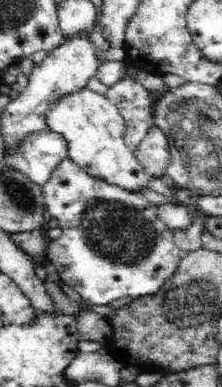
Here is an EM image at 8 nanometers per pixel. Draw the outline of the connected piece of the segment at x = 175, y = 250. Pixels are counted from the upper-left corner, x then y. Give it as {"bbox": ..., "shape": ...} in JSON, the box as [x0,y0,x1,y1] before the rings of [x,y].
{"bbox":[40,158,185,305],"shape":[[[69,158],[61,160],[49,180],[40,187],[48,217],[57,219],[63,231],[60,238],[45,246],[47,259],[59,273],[59,279],[71,286],[87,303],[113,305],[150,295],[175,274],[185,252],[175,245],[174,235],[158,218],[158,207],[142,194],[96,179]]]}

